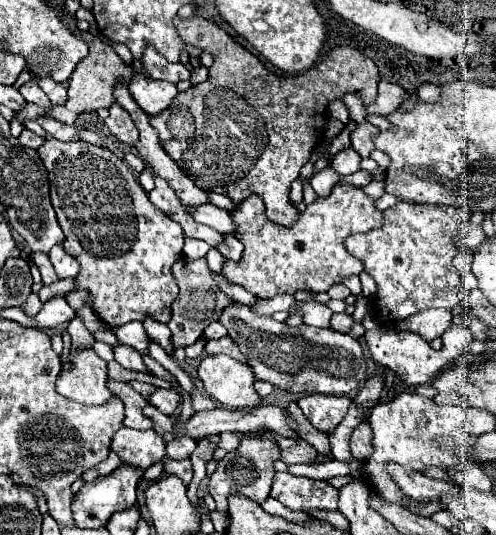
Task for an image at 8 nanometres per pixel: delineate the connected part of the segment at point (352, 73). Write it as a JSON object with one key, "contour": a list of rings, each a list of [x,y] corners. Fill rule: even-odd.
{"contour":[[[175,17],[175,27],[183,41],[189,41],[191,45],[211,53],[215,61],[209,67],[207,81],[181,91],[165,113],[151,117],[151,125],[157,129],[163,149],[203,191],[223,193],[231,201],[241,199],[243,195],[247,195],[247,191],[257,193],[265,201],[269,219],[279,225],[291,227],[299,219],[299,209],[289,201],[289,189],[291,183],[299,177],[301,167],[309,161],[314,149],[324,139],[322,133],[327,121],[324,116],[329,103],[333,99],[339,99],[343,93],[359,93],[365,103],[371,103],[375,99],[379,83],[377,65],[353,47],[335,47],[321,63],[313,65],[305,73],[289,77],[269,71],[227,31],[203,17]]]}

